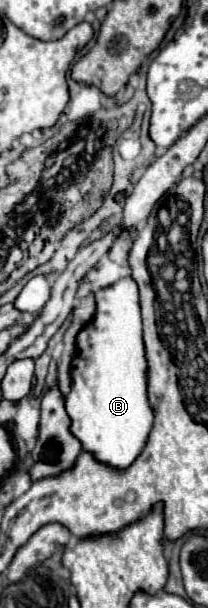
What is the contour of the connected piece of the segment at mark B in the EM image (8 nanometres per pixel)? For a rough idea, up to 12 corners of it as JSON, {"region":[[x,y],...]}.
{"region":[[133,277],[77,333],[69,431],[125,471],[153,429]]}

